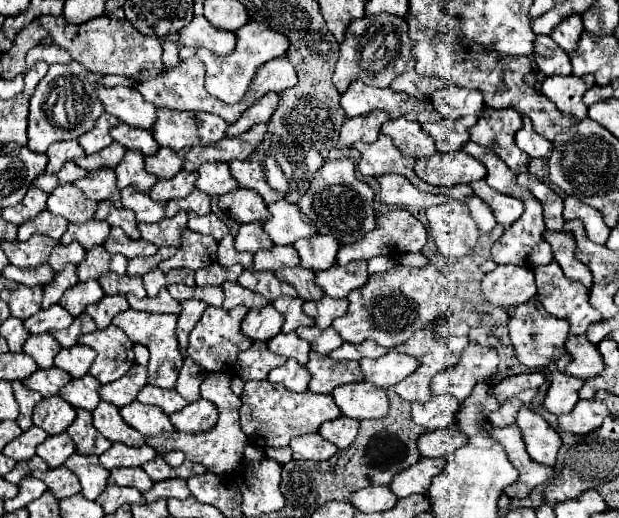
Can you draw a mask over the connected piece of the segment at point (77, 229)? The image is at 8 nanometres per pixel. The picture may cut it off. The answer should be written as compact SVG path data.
M88 221L88 223L70 223L66 235L60 239L60 243L68 245L72 241L78 241L84 249L92 249L96 245L102 245L106 235L110 233L110 225L106 221Z

